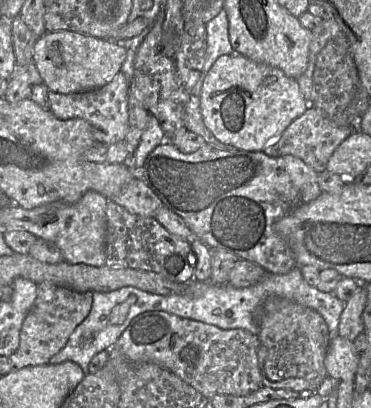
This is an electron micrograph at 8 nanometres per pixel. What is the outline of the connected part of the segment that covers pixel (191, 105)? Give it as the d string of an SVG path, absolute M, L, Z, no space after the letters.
M199 80L192 90L192 96L186 104L184 112L184 127L189 131L192 131L200 136L202 136L205 141L216 148L226 151L239 150L234 146L224 144L219 141L212 132L206 127L200 109L200 93L203 80Z

